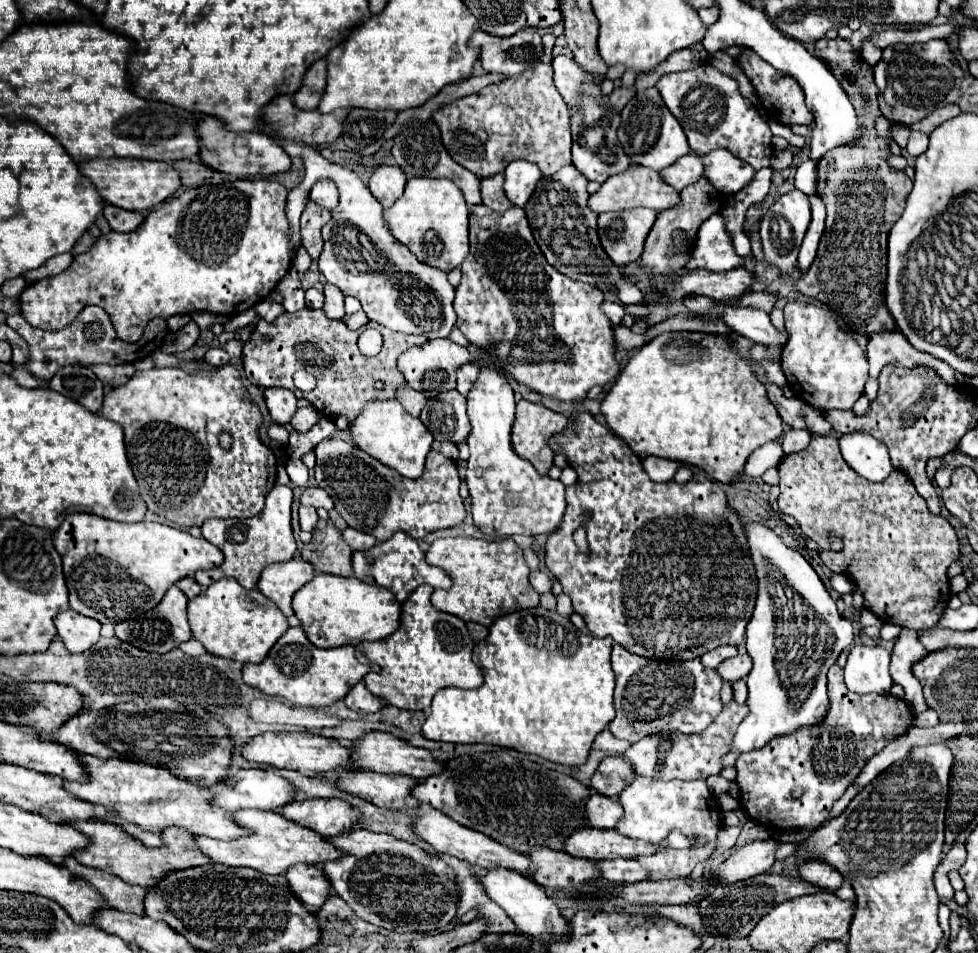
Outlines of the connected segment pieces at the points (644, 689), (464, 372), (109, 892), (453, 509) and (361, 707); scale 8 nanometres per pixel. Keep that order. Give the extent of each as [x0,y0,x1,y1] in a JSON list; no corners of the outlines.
[[609,644,723,742],[457,364,479,396],[61,856,147,914],[313,438,465,542],[345,682,383,714]]

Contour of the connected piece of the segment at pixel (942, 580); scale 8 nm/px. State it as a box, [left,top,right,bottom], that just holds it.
[779,434,959,630]

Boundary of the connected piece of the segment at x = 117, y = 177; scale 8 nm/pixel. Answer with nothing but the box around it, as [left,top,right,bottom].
[79,158,181,210]

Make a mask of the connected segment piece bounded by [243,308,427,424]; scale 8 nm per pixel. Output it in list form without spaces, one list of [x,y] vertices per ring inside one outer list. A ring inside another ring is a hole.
[[[303,308],[295,314],[283,312],[275,322],[259,320],[251,338],[243,346],[243,366],[245,374],[255,386],[271,388],[281,386],[291,390],[297,398],[305,398],[329,420],[345,416],[351,424],[359,412],[365,408],[365,404],[373,400],[391,400],[395,398],[395,390],[405,384],[403,374],[397,368],[397,358],[401,352],[405,352],[411,346],[425,344],[425,336],[415,334],[401,334],[391,332],[389,328],[367,322],[359,330],[351,330],[343,320],[331,320],[325,316],[323,310]],[[365,328],[375,328],[383,334],[383,352],[379,352],[373,358],[367,358],[357,348],[357,338]],[[297,370],[307,370],[317,378],[315,390],[303,394],[293,384],[293,374]],[[383,380],[387,382],[385,390],[375,390],[375,382]]]

